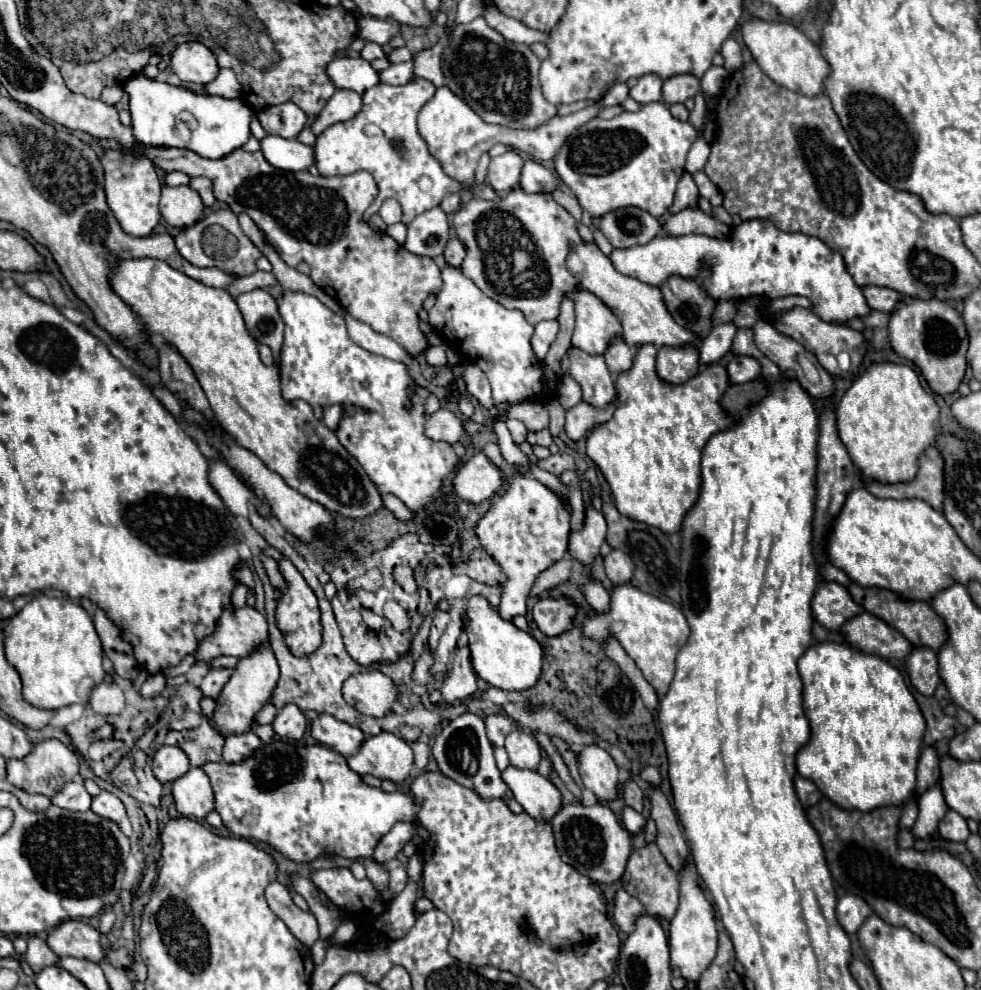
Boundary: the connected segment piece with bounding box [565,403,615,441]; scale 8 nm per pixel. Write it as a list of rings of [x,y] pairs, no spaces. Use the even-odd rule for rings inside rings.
[[[579,403],[575,405],[573,409],[567,411],[567,423],[565,423],[565,431],[569,435],[569,439],[573,441],[579,441],[581,437],[585,437],[595,425],[611,419],[615,411],[615,403],[613,405],[607,405],[603,409],[597,409],[597,407],[591,407],[587,403]]]

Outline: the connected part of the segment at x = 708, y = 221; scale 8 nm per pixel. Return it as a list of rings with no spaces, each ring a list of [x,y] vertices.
[[[683,209],[681,213],[669,215],[663,221],[663,231],[667,235],[689,235],[699,233],[715,239],[725,239],[731,235],[731,227],[725,223],[715,221],[713,217],[705,215],[701,209]]]

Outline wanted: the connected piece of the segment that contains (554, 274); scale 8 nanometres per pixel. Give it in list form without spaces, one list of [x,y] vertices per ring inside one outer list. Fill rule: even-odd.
[[[515,187],[507,195],[501,195],[499,201],[471,199],[453,215],[453,229],[467,251],[461,271],[473,279],[485,295],[507,309],[521,311],[531,325],[545,319],[557,319],[565,293],[577,287],[577,279],[567,271],[565,259],[571,251],[569,243],[581,243],[581,237],[577,233],[577,221],[555,203],[549,193],[525,193],[521,187]]]

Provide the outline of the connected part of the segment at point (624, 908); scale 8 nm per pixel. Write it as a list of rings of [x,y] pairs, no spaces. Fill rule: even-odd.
[[[619,889],[615,893],[615,905],[613,905],[613,925],[617,929],[621,929],[623,933],[633,931],[635,927],[635,917],[645,913],[645,907],[641,905],[641,901],[633,895],[629,895],[625,889]]]

